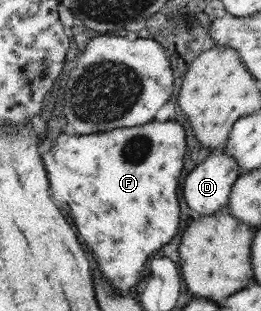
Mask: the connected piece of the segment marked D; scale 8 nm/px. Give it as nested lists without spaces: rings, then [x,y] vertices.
[[[222,148],[213,151],[182,182],[182,196],[187,206],[200,217],[227,206],[230,189],[239,176],[239,168],[232,160]]]

